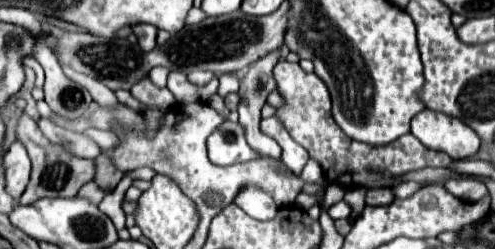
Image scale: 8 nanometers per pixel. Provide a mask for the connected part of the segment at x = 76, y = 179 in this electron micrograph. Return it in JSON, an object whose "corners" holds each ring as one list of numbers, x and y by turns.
{"corners":[[27,114,19,120,17,126,17,134,19,134,19,142,25,144,29,158,33,162,33,172,31,172,31,180,29,186,25,190,25,194,21,196,21,204,29,204,35,202,39,198,71,198,79,192,79,188,87,182,93,180,95,174,95,160,85,160,85,158,77,158,75,154,69,154,69,150,65,150,63,146,53,146,37,128,37,122,33,118,29,118]]}

